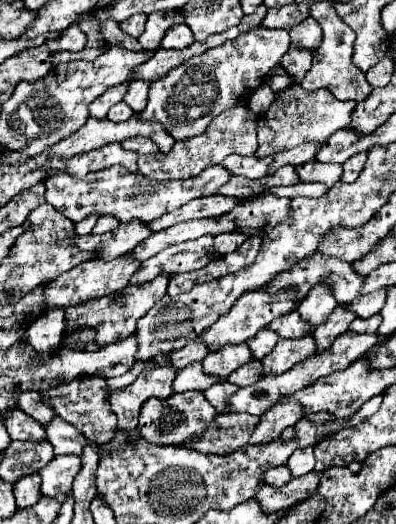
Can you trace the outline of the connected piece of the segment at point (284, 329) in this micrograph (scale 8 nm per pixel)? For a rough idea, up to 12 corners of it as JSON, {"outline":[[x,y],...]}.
{"outline":[[298,311],[278,317],[268,327],[280,337],[302,337],[310,331]]}

